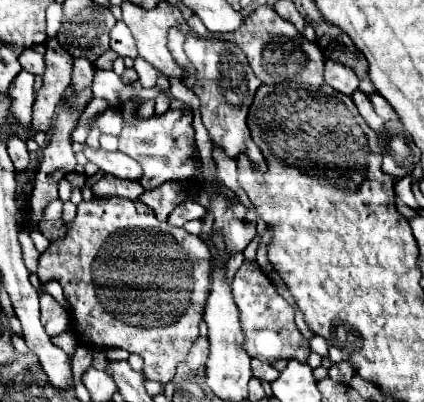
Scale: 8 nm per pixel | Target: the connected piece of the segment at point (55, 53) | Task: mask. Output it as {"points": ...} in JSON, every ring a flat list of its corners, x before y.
{"points":[[50,39,46,43,46,71,42,75,44,83,42,87,36,91,36,99,34,99,34,109,32,109,32,123,36,131,48,133,50,129,50,121,52,115,58,107,58,103,64,97,64,89,70,83,70,73,72,73,72,55,58,47,56,39]]}

